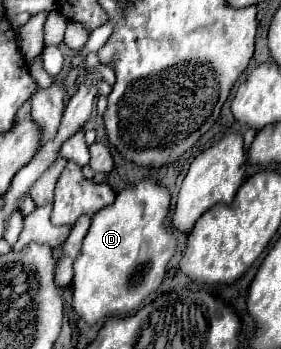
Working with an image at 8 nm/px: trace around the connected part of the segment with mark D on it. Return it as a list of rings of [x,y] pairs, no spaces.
[[[142,179],[134,187],[124,187],[116,195],[116,201],[112,205],[100,209],[92,217],[92,225],[88,229],[88,235],[84,237],[80,257],[74,263],[74,279],[72,279],[72,289],[74,289],[72,305],[86,323],[94,325],[100,319],[132,315],[132,311],[138,311],[142,301],[158,289],[158,285],[166,275],[166,265],[176,251],[176,235],[172,233],[170,227],[166,227],[168,211],[170,211],[170,191],[152,179]]]

